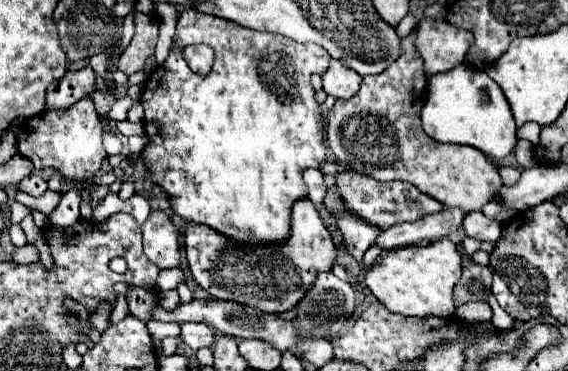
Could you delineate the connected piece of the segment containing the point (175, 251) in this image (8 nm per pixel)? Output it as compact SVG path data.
M152 210L142 226L144 254L160 270L176 268L180 264L178 230L162 210Z

